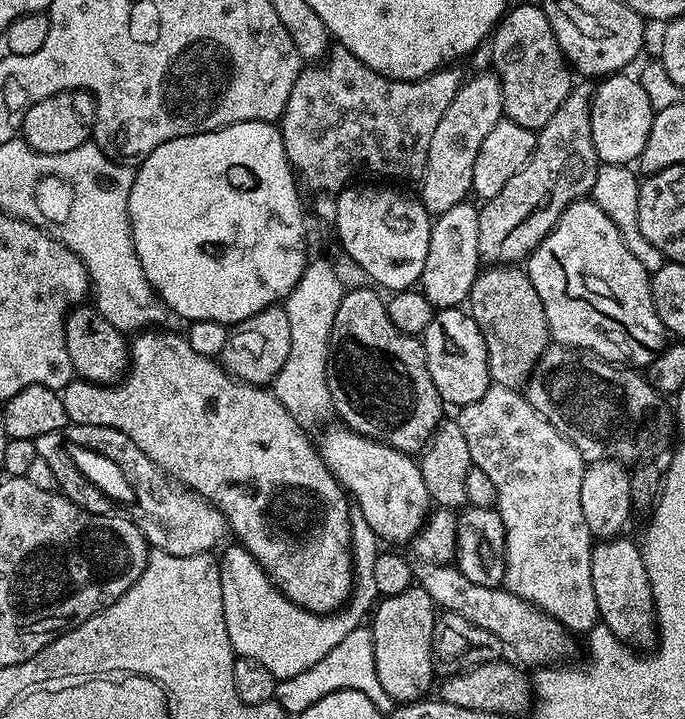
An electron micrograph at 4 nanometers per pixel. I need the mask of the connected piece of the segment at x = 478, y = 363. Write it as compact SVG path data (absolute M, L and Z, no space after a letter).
M463 307L439 309L433 315L430 326L426 326L422 343L430 378L434 378L434 386L445 405L463 406L478 402L478 398L486 394L492 384L492 375L488 372L486 338L482 338L482 330L478 330L478 322L474 322L471 312Z

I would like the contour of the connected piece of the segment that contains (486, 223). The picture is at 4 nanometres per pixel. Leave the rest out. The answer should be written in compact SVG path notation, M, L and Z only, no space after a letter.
M577 83L568 93L562 106L558 106L558 110L550 114L550 122L543 124L536 132L536 145L530 158L522 166L522 170L518 170L518 174L514 174L514 178L510 178L510 182L502 186L499 194L494 194L494 198L485 200L479 205L478 250L480 259L485 265L512 266L523 261L539 246L542 238L550 234L550 230L554 228L563 212L576 200L585 199L591 193L598 167L594 142L590 138L590 110L594 88L591 83L580 83Z

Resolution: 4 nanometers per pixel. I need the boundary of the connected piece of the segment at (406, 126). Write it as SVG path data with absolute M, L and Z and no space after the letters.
M339 46L329 47L326 55L319 62L312 62L301 67L298 78L294 82L294 90L290 90L290 98L286 102L284 113L278 121L280 137L284 143L288 161L292 163L299 183L305 189L307 189L306 187L313 188L313 193L316 194L336 194L339 193L341 188L349 187L351 180L348 179L351 176L358 175L359 172L369 172L372 176L389 176L392 180L419 181L423 177L424 167L426 166L426 154L430 150L430 137L434 135L434 129L437 128L442 114L446 114L446 106L450 106L450 102L454 102L454 94L458 94L462 83L462 77L460 77L460 72L456 68L459 67L440 68L421 80L391 80L374 70L370 70L370 66L358 62L358 58L354 58L354 54L350 54L350 50Z

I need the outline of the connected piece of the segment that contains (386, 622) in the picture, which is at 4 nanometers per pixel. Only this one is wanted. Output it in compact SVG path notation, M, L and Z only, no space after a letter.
M411 586L400 594L383 597L371 613L370 627L378 682L382 682L382 690L390 694L393 702L419 700L431 686L437 617L436 603L431 600L430 594L419 586Z

